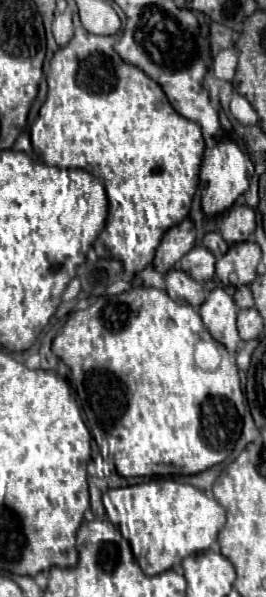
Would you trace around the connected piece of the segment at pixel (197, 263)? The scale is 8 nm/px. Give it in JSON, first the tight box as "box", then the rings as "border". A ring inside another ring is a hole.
{"box":[180,246,216,282],"border":[[[196,246],[180,260],[180,270],[186,270],[186,274],[190,274],[198,282],[206,282],[214,276],[214,264],[216,258],[212,256],[212,252],[204,246]]]}

